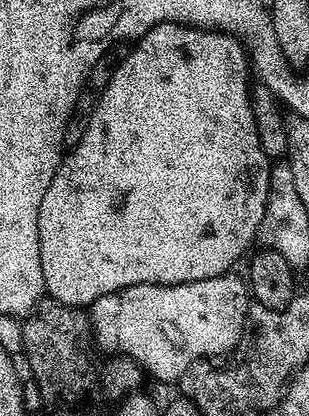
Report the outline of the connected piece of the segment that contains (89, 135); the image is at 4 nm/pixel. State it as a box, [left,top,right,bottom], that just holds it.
[39,22,271,308]

